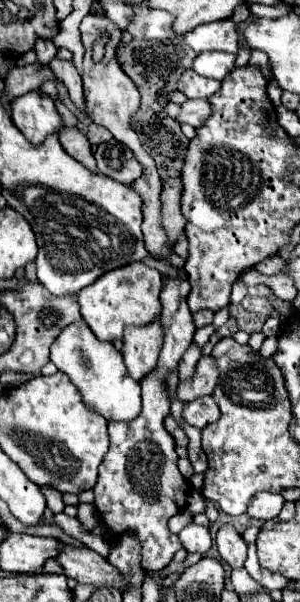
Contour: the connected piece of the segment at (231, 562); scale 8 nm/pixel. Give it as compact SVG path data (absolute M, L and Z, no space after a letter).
M223 525L219 531L217 531L217 547L219 547L219 553L223 557L223 561L231 567L231 569L239 569L243 567L245 559L247 559L247 545L243 541L243 537L235 531L233 525Z

